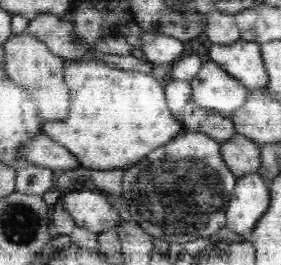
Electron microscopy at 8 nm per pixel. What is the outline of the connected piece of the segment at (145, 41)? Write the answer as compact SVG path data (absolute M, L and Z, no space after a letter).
M143 31L141 34L142 50L145 59L153 65L173 66L187 49L186 43L170 35L153 31Z

